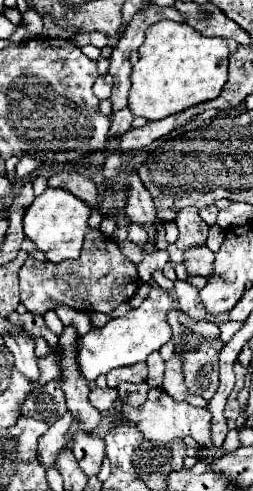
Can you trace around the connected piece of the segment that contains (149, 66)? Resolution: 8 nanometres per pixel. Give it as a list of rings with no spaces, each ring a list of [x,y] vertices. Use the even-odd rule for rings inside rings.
[[[160,20],[146,28],[144,44],[138,48],[140,60],[134,64],[130,74],[130,92],[128,92],[128,108],[134,116],[142,116],[146,120],[162,120],[166,116],[178,114],[190,106],[208,102],[216,98],[222,86],[228,80],[228,48],[224,38],[208,38],[196,32],[192,26],[184,22]]]

